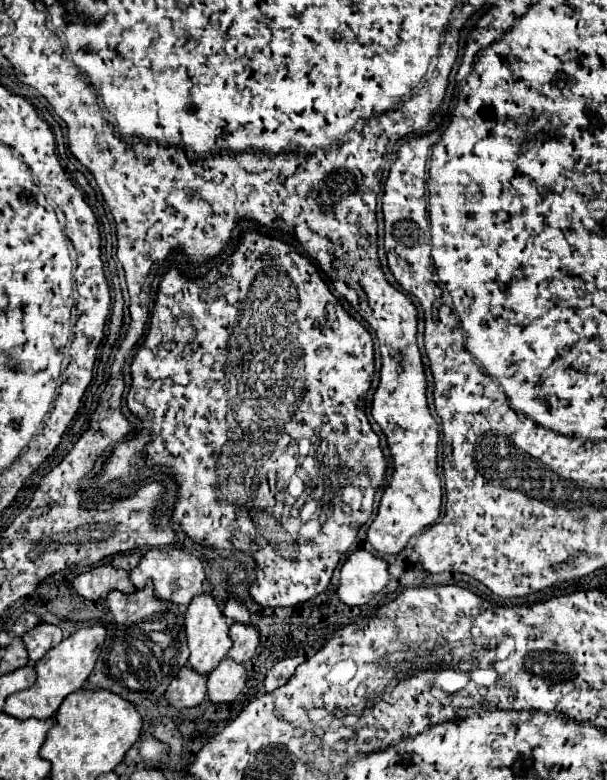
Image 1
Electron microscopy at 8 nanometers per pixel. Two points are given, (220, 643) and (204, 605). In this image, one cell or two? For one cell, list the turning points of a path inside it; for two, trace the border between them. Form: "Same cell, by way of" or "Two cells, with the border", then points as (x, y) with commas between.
Same cell, by way of (216, 647)

